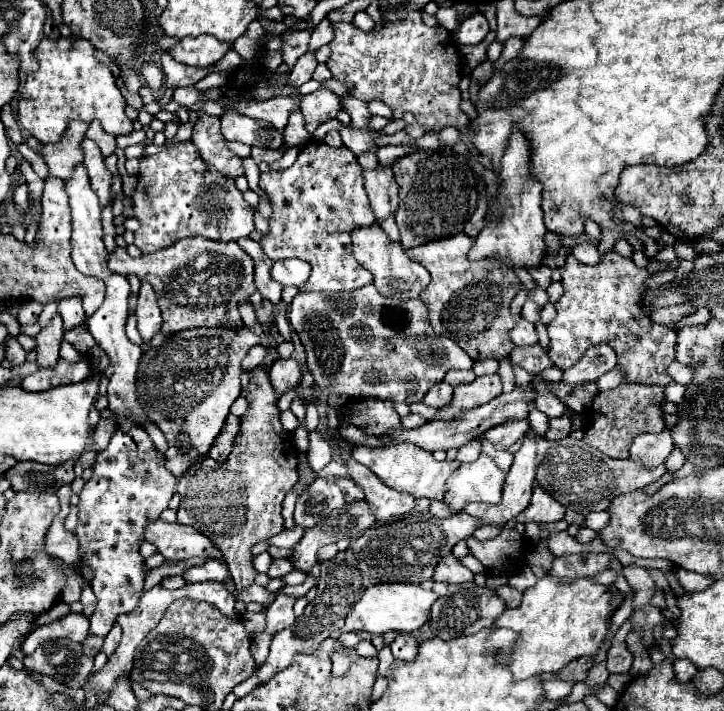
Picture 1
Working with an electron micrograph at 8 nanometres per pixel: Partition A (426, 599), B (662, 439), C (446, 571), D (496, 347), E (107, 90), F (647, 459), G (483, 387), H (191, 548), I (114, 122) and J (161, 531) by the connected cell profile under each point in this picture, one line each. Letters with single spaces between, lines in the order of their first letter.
A
B F
C
D
E I
G
H J

